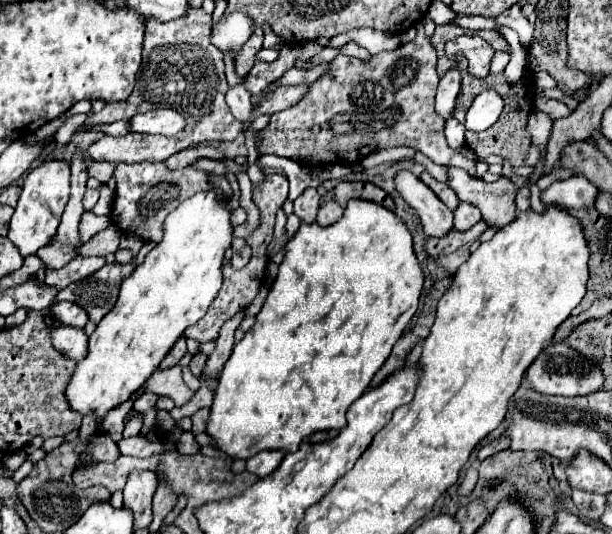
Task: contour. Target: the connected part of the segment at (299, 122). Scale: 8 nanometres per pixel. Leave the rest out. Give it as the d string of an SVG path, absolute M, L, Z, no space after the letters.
M419 27L415 41L401 45L393 51L381 51L371 57L371 61L361 61L339 53L325 75L311 83L305 97L285 111L273 113L265 129L259 131L261 153L281 155L293 161L301 161L305 167L325 167L331 163L353 165L377 149L389 147L411 147L427 155L437 165L447 165L457 153L451 149L443 135L443 117L435 111L435 91L437 91L437 51L431 45L425 31Z

